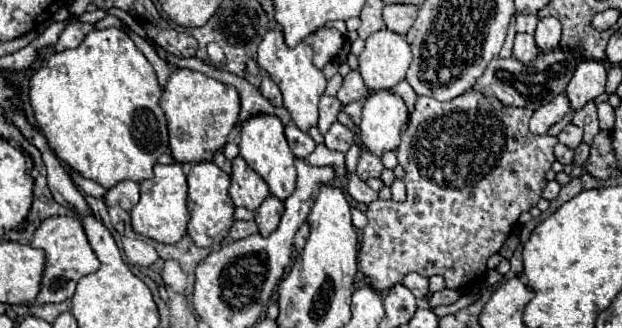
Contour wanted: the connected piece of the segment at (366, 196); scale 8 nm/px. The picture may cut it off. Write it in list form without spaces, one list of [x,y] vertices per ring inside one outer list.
[[[352,173],[352,175],[348,177],[348,193],[350,193],[350,197],[354,197],[356,201],[366,203],[366,205],[378,199],[378,193],[372,191],[364,181],[360,181],[356,173]]]

